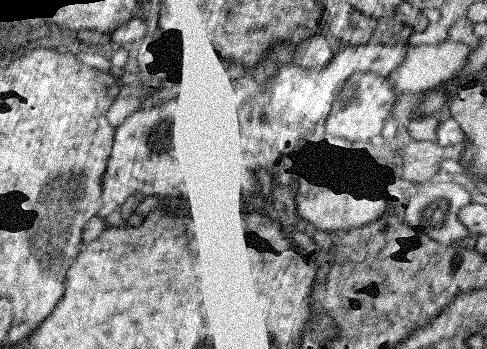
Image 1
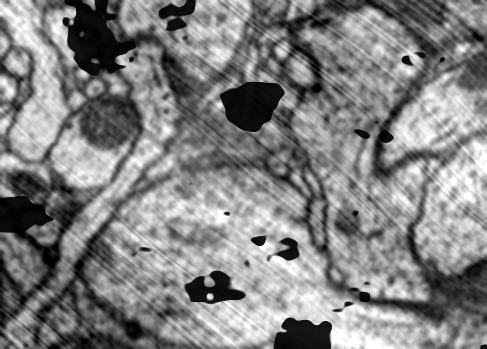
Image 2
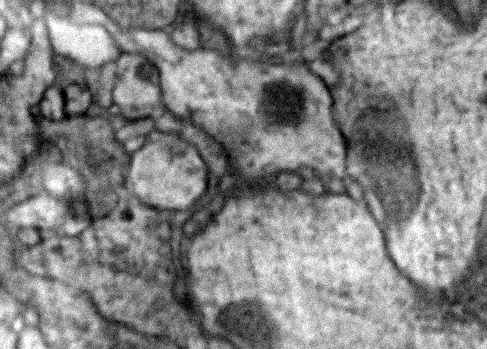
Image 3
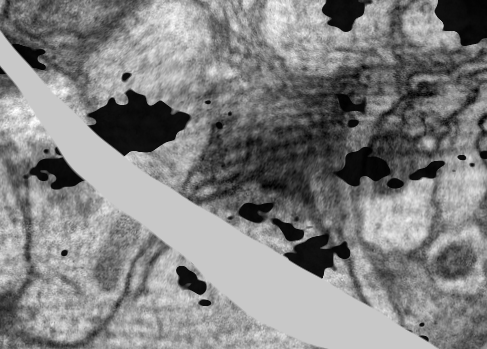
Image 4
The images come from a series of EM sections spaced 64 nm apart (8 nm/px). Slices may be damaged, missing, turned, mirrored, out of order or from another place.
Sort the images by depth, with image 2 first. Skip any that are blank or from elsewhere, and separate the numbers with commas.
2, 4, 1, 3

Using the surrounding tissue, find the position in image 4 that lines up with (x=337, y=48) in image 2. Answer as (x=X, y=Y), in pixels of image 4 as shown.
(x=179, y=41)

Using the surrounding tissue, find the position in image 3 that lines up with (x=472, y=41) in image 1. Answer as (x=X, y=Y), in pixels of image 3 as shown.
(x=46, y=17)

